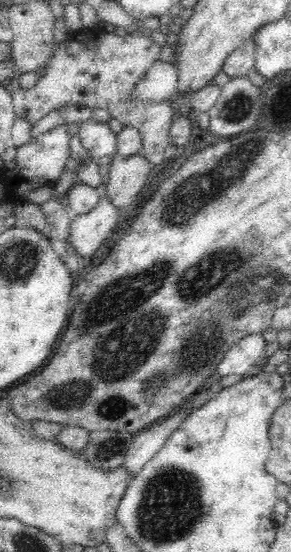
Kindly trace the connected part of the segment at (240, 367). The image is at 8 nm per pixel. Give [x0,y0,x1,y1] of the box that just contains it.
[215,332,265,379]

